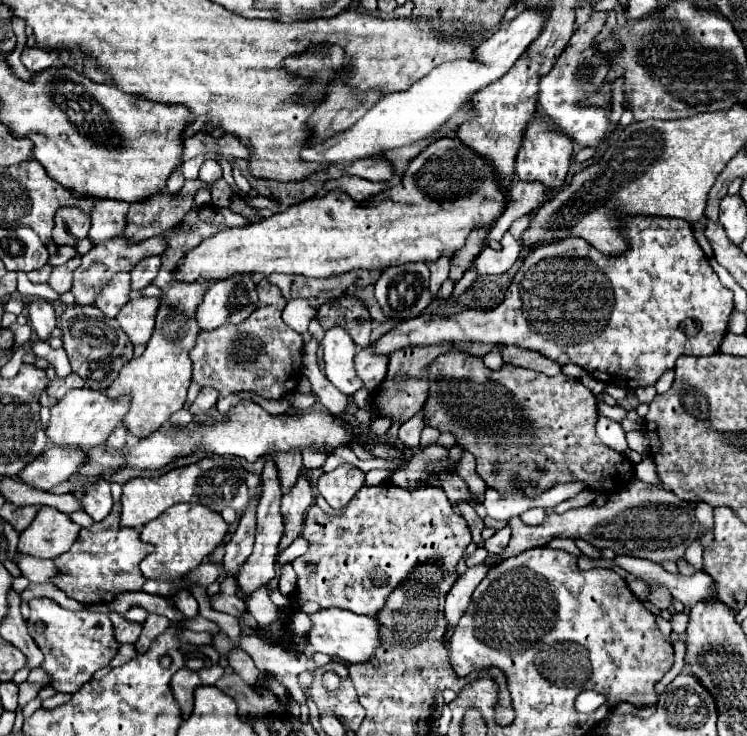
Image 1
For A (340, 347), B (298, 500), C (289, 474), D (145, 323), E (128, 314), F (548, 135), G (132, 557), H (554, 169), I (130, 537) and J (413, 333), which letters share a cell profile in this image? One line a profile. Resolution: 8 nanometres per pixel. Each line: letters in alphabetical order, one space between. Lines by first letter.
A
B
C
D E
F H
G I
J

